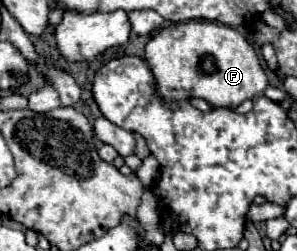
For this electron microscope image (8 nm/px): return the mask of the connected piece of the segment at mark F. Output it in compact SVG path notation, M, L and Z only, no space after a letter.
M187 21L159 29L145 45L145 61L151 67L159 97L175 109L191 97L205 99L211 107L237 107L245 99L263 95L267 75L253 45L237 29L211 23Z

